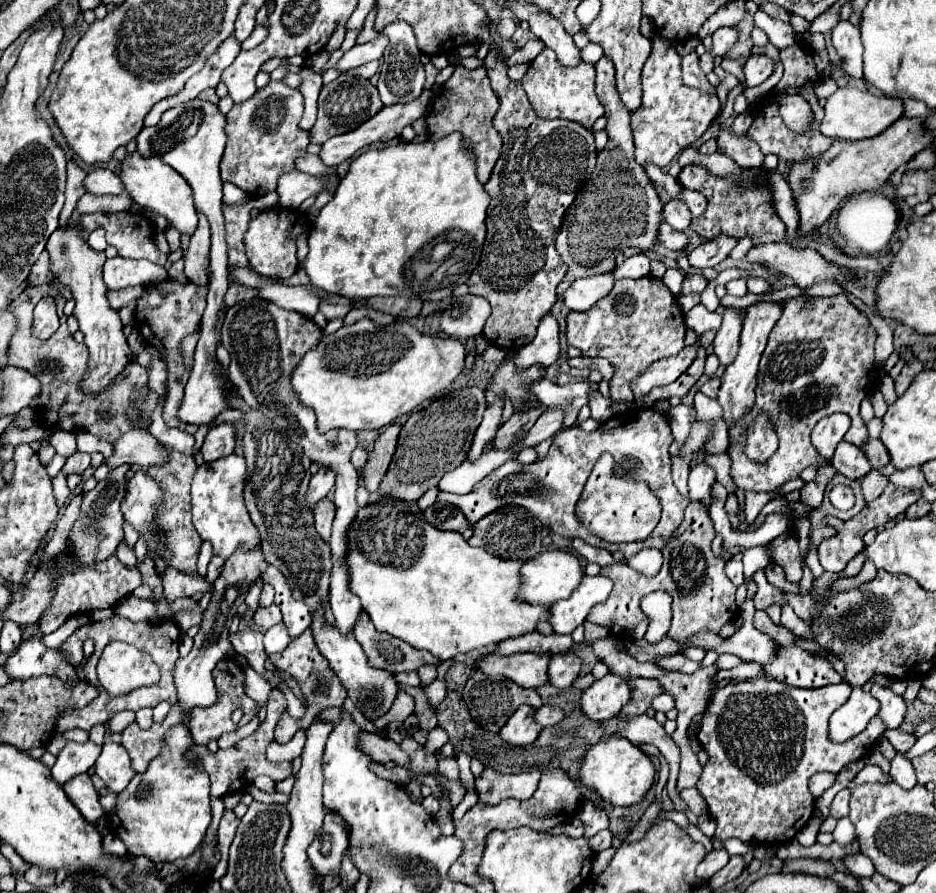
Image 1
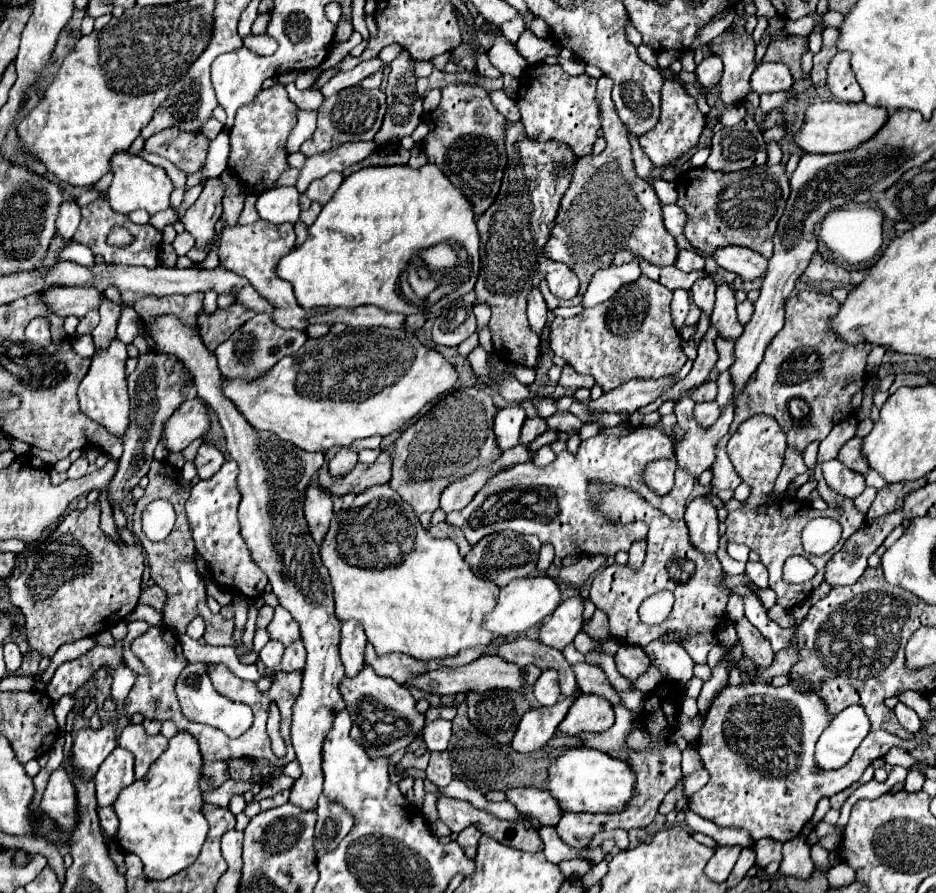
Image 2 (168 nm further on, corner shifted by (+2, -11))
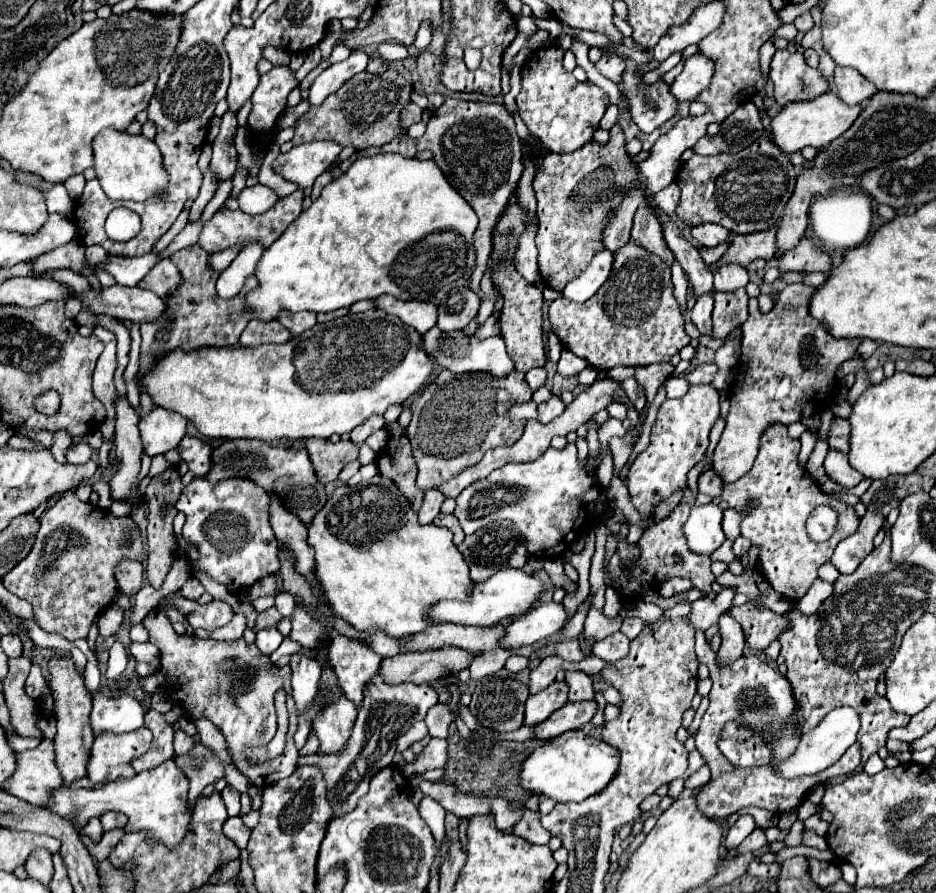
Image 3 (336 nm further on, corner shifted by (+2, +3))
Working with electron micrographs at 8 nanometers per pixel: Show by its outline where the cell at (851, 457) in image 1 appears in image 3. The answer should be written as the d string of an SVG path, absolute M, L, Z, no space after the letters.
M837 450L827 452L825 470L827 470L827 476L835 480L837 484L841 484L843 488L853 488L863 480L863 474L851 468L851 464L847 462L847 454L837 452Z

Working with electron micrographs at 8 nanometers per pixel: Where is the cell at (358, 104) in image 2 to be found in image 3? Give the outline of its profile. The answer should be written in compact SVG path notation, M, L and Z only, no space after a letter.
M393 68L383 74L361 72L347 80L337 92L329 94L323 104L311 106L295 126L293 144L305 144L313 140L335 140L341 146L353 146L357 150L365 150L369 146L383 146L391 138L403 134L397 126L397 114L409 102L413 92L411 82L399 76Z

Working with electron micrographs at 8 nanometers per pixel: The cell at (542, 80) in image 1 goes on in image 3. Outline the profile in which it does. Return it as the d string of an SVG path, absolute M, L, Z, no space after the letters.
M545 46L545 50L539 50L537 66L527 64L521 70L523 88L517 96L517 106L529 134L535 136L549 152L557 154L575 152L591 142L593 132L599 128L599 120L609 106L607 94L601 88L597 88L589 80L577 82L569 72L565 72L561 64L563 54L565 52L559 46Z

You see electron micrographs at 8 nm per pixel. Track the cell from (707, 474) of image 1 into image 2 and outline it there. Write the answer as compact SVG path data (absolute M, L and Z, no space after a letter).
M693 498L685 510L685 522L689 528L691 544L705 554L715 554L719 548L719 520L717 508L705 498Z

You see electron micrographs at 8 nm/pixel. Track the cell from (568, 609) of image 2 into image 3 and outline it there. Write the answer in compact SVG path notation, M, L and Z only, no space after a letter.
M557 602L539 604L537 608L529 610L529 614L523 614L521 618L517 618L507 626L503 648L533 644L539 638L551 636L563 628L565 618L567 618L567 610L563 604Z

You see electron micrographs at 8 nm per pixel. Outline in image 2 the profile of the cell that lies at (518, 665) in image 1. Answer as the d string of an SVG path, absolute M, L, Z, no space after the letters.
M481 656L479 660L465 664L465 666L423 672L421 676L415 676L413 680L409 680L409 684L405 684L405 686L413 686L417 690L423 690L423 692L435 694L435 696L443 696L443 694L455 696L459 692L487 692L487 690L521 690L523 670L517 664L501 660L499 656Z

